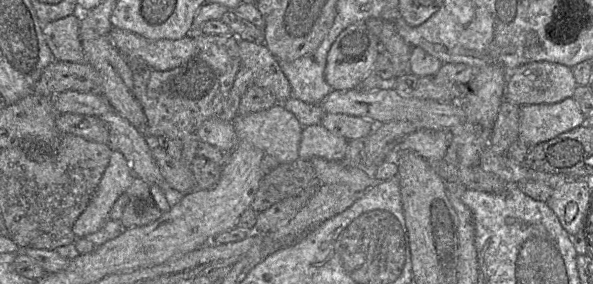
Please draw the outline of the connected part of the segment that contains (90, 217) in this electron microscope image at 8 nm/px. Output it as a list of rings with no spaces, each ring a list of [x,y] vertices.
[[[113,150],[88,205],[75,221],[73,231],[76,239],[95,233],[105,224],[113,204],[126,192],[134,177],[123,153]]]

